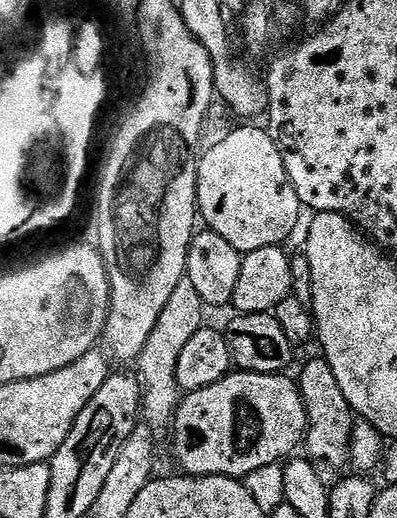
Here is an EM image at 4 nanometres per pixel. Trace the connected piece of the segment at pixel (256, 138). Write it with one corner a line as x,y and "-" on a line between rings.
243,123
240,129
235,129
232,133
227,133
211,150
204,152
199,159
199,182
197,183
197,195
199,203
197,206
198,216
201,218
202,224
206,228
212,229
217,235
221,235
221,239
227,240
228,243
233,243
233,247
241,254
252,253
253,251
261,251
261,247
273,247
274,245
282,246
283,241
287,241
291,237
291,232
299,225
299,212
301,206
299,196
293,187
293,183
289,179
289,175
285,171
285,163
281,163
281,151
277,151
277,143
273,143
273,139
268,135
266,128
259,127
254,129
254,124

